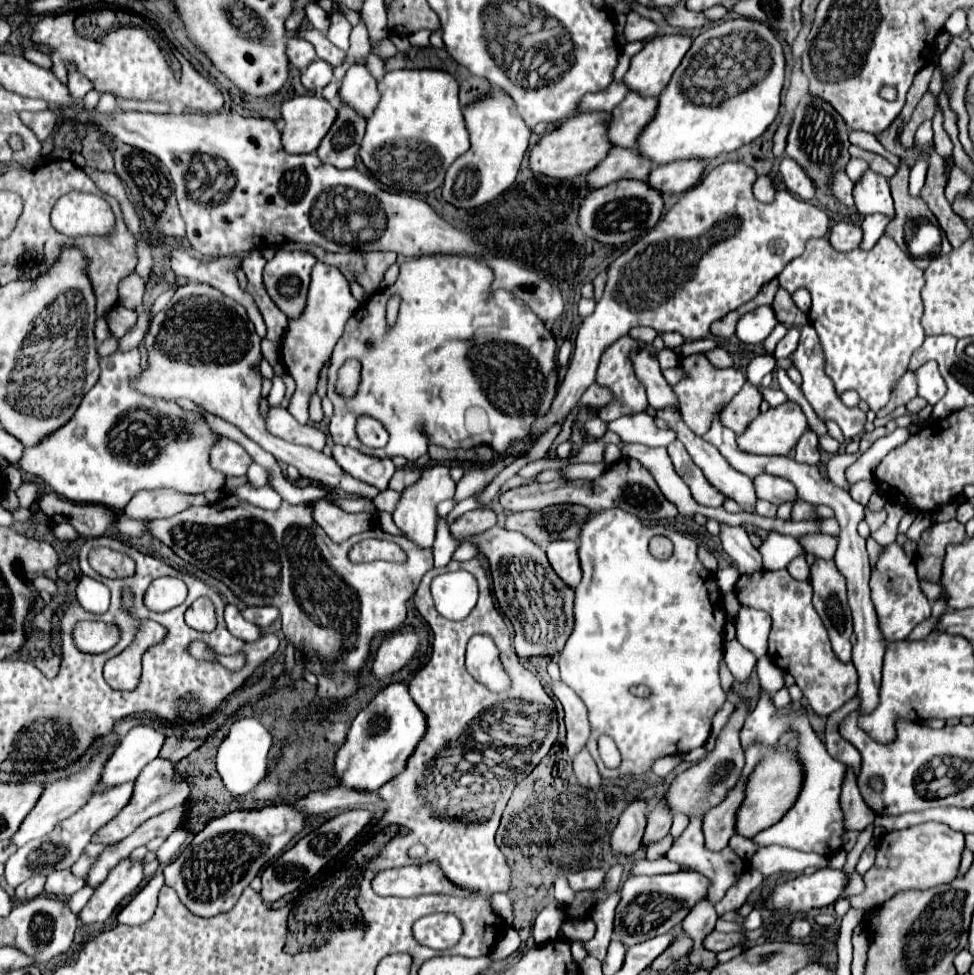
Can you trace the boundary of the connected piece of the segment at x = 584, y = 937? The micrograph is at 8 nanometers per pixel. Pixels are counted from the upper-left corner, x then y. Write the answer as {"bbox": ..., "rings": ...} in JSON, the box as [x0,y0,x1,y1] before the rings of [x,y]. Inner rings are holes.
{"bbox":[561,919,595,941],"rings":[[[583,919],[583,921],[565,921],[561,925],[561,931],[567,939],[579,939],[579,941],[588,941],[595,935],[595,923],[592,919]]]}

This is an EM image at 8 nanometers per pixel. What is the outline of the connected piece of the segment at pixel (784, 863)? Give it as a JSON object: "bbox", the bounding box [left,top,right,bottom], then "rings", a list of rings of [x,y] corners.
{"bbox":[751,847,829,875],"rings":[[[757,847],[755,855],[751,857],[751,867],[763,875],[773,875],[779,871],[803,871],[805,867],[825,869],[829,867],[829,857],[817,853],[803,853],[791,847]]]}

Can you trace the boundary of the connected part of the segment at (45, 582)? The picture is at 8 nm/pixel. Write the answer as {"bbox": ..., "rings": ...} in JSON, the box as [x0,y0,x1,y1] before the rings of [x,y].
{"bbox":[33,575,59,595],"rings":[[[39,575],[39,577],[35,577],[33,581],[33,587],[37,589],[37,591],[47,591],[49,595],[55,595],[59,589],[57,589],[57,583],[53,581],[53,579],[49,579],[47,575]]]}

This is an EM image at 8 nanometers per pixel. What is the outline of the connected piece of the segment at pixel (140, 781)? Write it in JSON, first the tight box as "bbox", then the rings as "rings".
{"bbox":[93,757,191,843],"rings":[[[157,757],[155,761],[151,761],[143,773],[137,777],[135,781],[135,793],[131,797],[131,803],[127,805],[127,809],[123,809],[119,813],[119,817],[115,817],[113,821],[109,821],[95,837],[93,843],[115,843],[119,839],[125,839],[131,831],[135,831],[141,823],[145,823],[149,817],[159,815],[161,811],[173,809],[181,803],[185,803],[191,795],[191,785],[185,781],[185,777],[177,771],[175,763],[163,757]]]}

